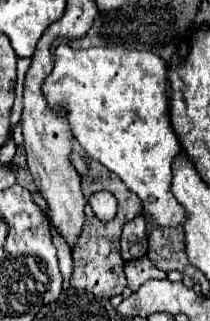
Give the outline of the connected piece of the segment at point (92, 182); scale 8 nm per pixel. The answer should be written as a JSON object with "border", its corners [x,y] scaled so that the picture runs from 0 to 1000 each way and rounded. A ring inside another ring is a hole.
{"border":[[[419,495],[419,520],[429,539],[410,551],[390,551],[390,595],[400,614],[419,620],[448,595],[524,595],[543,601],[543,614],[562,620],[562,664],[533,688],[476,688],[457,682],[448,657],[429,639],[410,639],[410,695],[400,695],[400,720],[381,732],[381,757],[362,763],[362,782],[343,782],[352,801],[352,863],[333,869],[333,888],[352,900],[400,900],[419,913],[448,913],[457,925],[543,925],[571,919],[600,900],[600,857],[590,857],[590,807],[571,794],[571,726],[590,713],[590,701],[638,682],[676,645],[667,645],[667,620],[648,620],[648,607],[629,607],[629,595],[610,595],[590,583],[590,570],[571,570],[571,558],[552,558],[552,545],[533,545],[533,533],[514,533],[505,520],[476,520],[476,508],[438,508],[438,495]]]}

